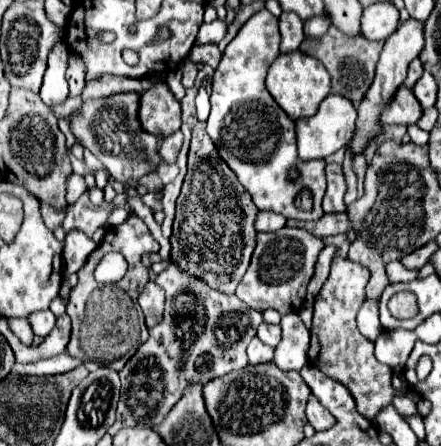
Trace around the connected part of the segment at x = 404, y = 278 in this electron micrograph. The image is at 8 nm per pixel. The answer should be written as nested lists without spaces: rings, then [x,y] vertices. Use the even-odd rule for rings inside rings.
[[[390,262],[386,266],[386,272],[388,272],[390,282],[408,282],[408,280],[414,280],[418,276],[418,270],[408,270],[400,262]]]

